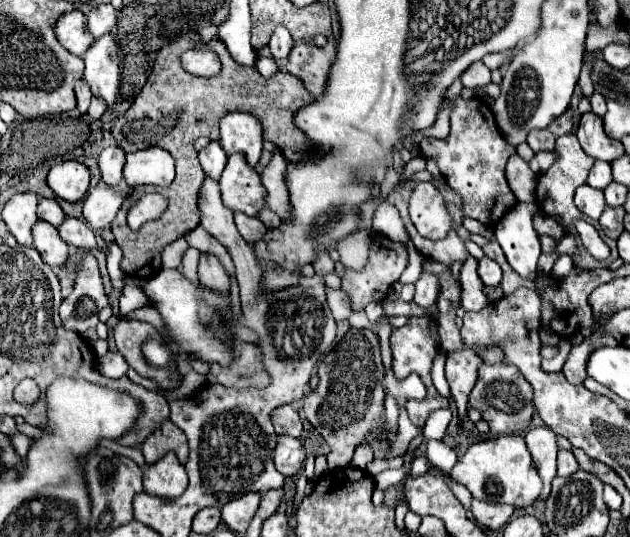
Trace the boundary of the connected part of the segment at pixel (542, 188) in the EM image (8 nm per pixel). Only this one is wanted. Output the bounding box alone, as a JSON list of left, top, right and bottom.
[536,133,606,269]

